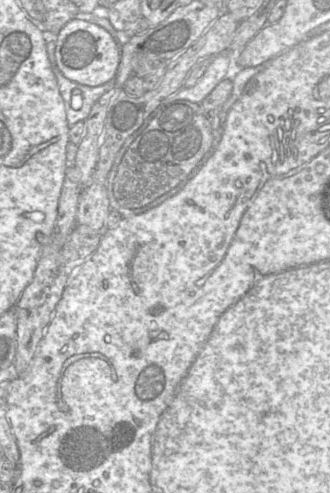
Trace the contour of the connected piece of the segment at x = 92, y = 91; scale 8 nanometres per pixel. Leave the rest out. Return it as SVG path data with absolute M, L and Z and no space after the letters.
M56 40L46 41L47 54L56 77L60 94L64 100L67 122L71 128L79 121L85 121L98 99L115 87L115 78L100 86L87 86L67 79L59 70L56 57Z

